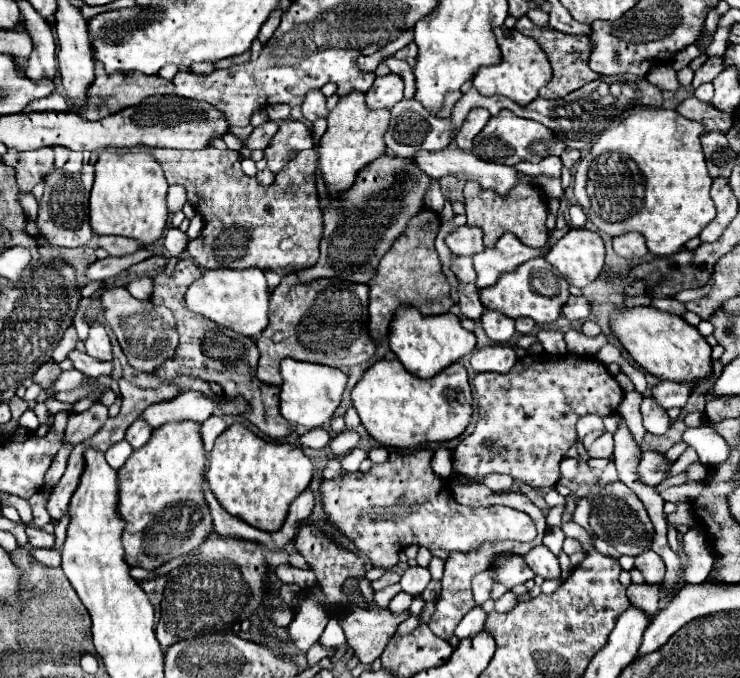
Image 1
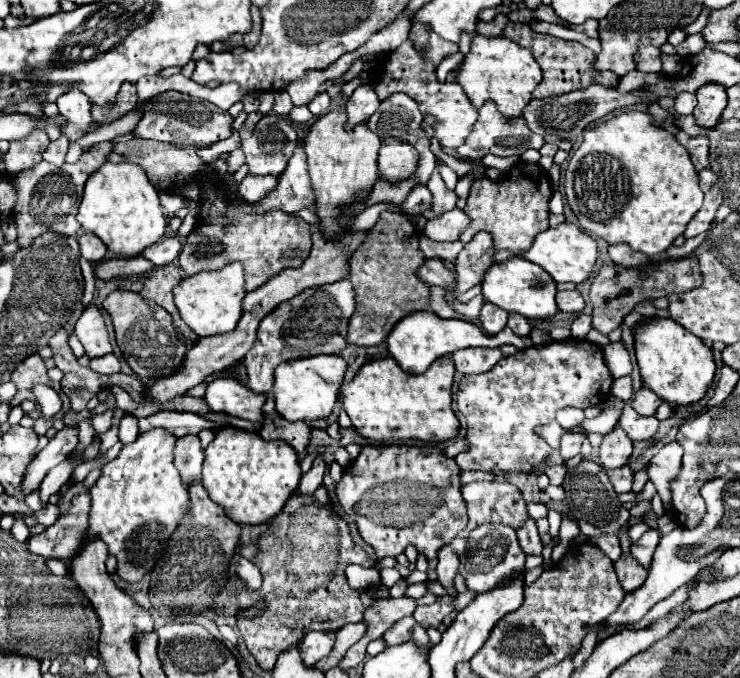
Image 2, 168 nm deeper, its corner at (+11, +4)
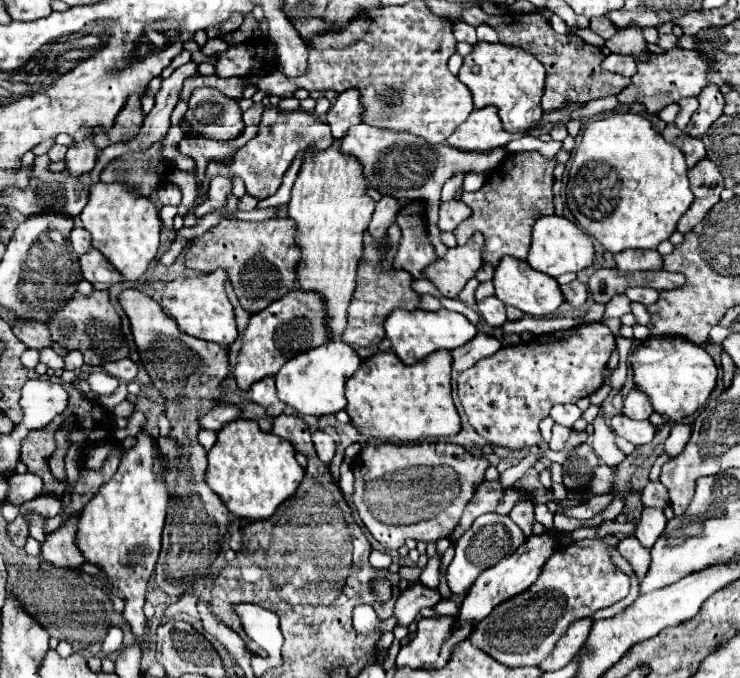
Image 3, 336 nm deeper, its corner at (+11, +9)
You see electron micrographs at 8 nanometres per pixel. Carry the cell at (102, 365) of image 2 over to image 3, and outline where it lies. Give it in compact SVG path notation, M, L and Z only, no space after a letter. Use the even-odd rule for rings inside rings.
M119 359L119 361L109 361L109 363L103 363L103 371L117 377L117 379L123 379L123 381L133 381L135 375L137 375L137 365L131 361L131 359Z

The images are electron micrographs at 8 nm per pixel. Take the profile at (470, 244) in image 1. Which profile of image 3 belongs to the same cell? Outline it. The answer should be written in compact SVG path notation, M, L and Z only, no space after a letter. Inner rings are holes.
M447 201L447 203L441 203L439 207L439 229L441 231L453 231L463 219L467 219L471 215L471 209L461 203L461 201Z

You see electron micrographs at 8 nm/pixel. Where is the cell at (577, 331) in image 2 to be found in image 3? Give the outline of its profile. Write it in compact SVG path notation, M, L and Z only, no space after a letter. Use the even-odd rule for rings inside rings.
M593 303L593 305L589 307L589 311L583 315L583 323L597 323L597 321L601 321L603 311L605 311L605 307L603 307L603 305Z

